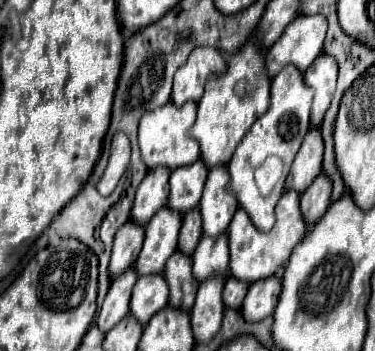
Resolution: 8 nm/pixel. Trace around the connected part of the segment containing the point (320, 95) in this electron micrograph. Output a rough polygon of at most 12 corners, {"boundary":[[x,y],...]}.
{"boundary":[[320,54],[304,72],[314,88],[310,122],[320,126],[336,90],[338,64]]}

